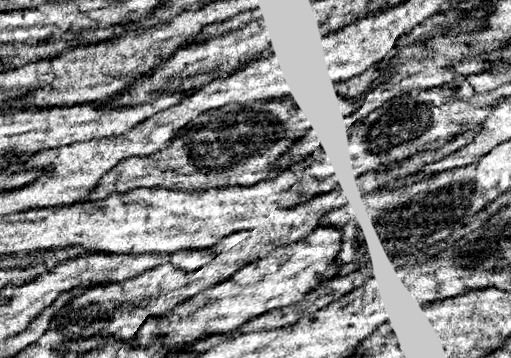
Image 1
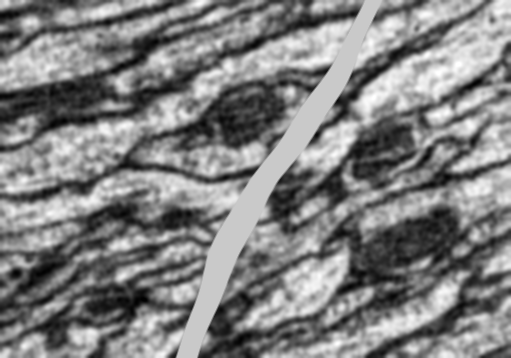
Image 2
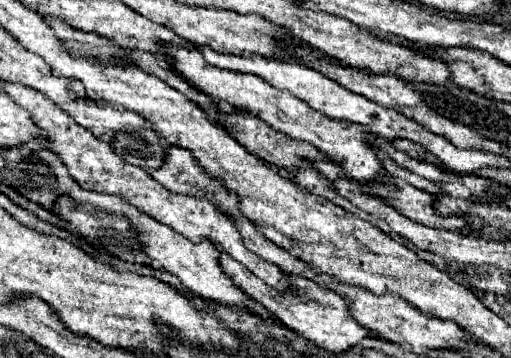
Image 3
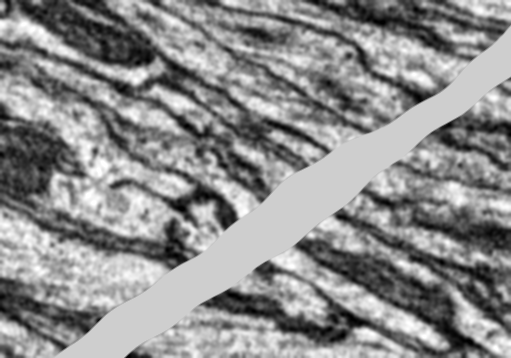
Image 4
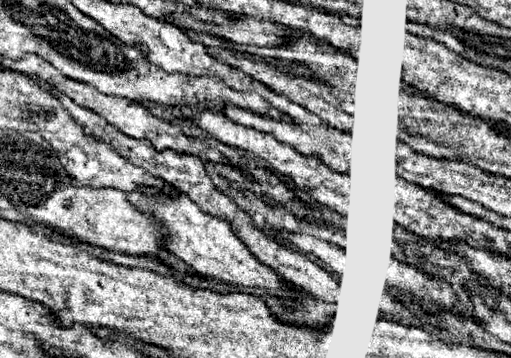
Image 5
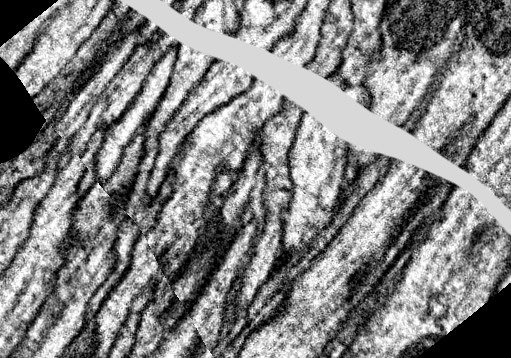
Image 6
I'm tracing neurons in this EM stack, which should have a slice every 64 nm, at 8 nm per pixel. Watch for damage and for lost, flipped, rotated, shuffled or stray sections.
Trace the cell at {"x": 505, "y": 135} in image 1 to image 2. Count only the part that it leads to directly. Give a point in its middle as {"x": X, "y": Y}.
{"x": 498, "y": 143}

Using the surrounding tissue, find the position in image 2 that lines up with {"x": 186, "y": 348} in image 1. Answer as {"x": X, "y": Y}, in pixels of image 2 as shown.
{"x": 229, "y": 349}

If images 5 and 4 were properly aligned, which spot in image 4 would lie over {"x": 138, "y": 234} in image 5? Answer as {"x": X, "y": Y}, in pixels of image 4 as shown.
{"x": 130, "y": 216}

